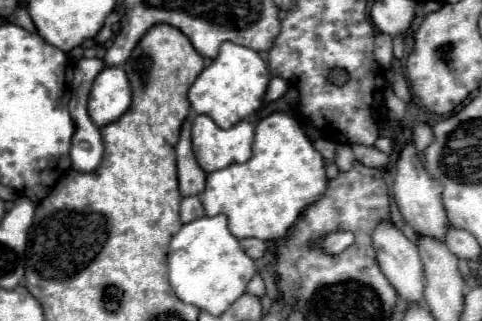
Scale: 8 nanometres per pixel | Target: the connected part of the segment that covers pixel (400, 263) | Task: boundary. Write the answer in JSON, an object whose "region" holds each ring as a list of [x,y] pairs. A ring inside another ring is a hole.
{"region":[[[381,222],[375,232],[373,232],[373,246],[377,250],[377,260],[379,266],[383,270],[383,274],[387,276],[387,280],[395,286],[395,290],[399,292],[399,296],[405,302],[423,302],[423,286],[425,286],[425,278],[423,278],[423,264],[417,252],[417,246],[413,242],[409,242],[403,232],[399,232],[391,222]]]}

